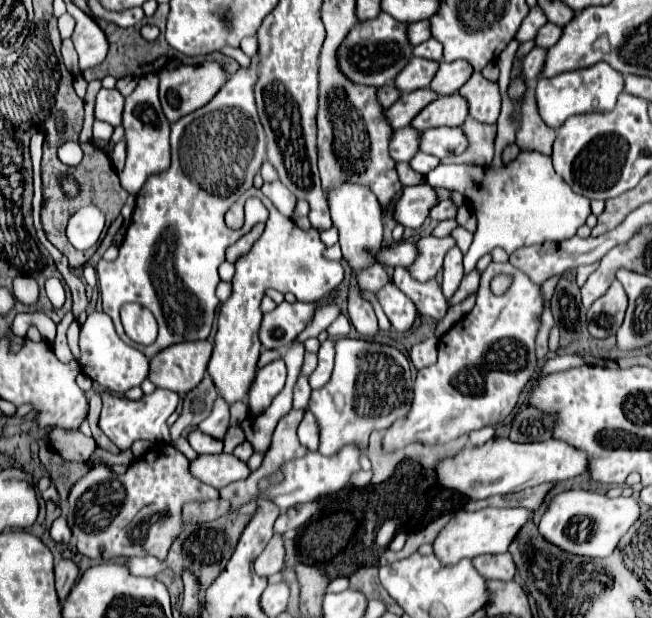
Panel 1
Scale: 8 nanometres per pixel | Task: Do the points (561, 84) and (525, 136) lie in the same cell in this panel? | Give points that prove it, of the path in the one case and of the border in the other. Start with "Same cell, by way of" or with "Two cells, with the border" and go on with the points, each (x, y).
Two cells, with the border (540, 115), (542, 121), (544, 121), (544, 123), (548, 125), (548, 127), (557, 130)

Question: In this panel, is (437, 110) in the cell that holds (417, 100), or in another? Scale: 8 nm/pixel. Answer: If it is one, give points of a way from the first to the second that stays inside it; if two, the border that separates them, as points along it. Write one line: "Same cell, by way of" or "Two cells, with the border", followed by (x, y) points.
Two cells, with the border (412, 124), (416, 115), (426, 105), (438, 99), (439, 96)

